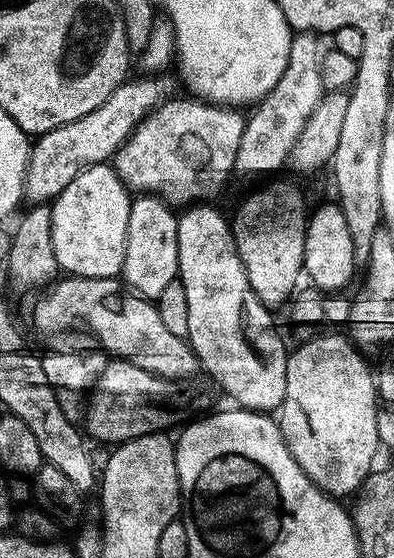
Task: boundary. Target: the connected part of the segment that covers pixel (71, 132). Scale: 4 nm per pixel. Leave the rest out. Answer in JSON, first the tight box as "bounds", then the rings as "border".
{"bounds":[25,78,171,205],"border":[[[162,78],[144,79],[148,80],[127,79],[96,110],[84,114],[84,118],[76,118],[76,122],[48,130],[33,141],[25,186],[25,199],[31,205],[53,202],[64,186],[68,186],[68,182],[72,182],[72,178],[79,176],[84,169],[107,163],[134,133],[139,122],[171,95],[168,81],[158,80]]]}

